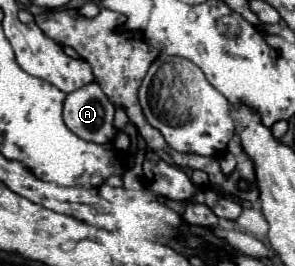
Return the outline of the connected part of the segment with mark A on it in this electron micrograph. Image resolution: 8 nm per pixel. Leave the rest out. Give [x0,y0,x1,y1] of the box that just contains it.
[65,81,117,143]

